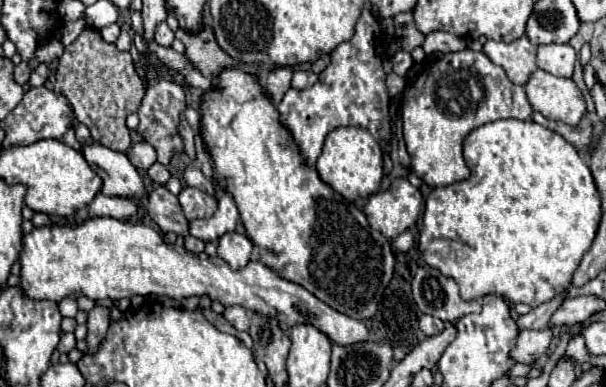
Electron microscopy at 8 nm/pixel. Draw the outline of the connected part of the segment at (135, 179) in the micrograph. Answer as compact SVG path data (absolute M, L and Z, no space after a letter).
M96 140L82 142L80 154L86 158L90 168L102 178L102 194L144 198L144 182L126 154L114 152L98 144Z

